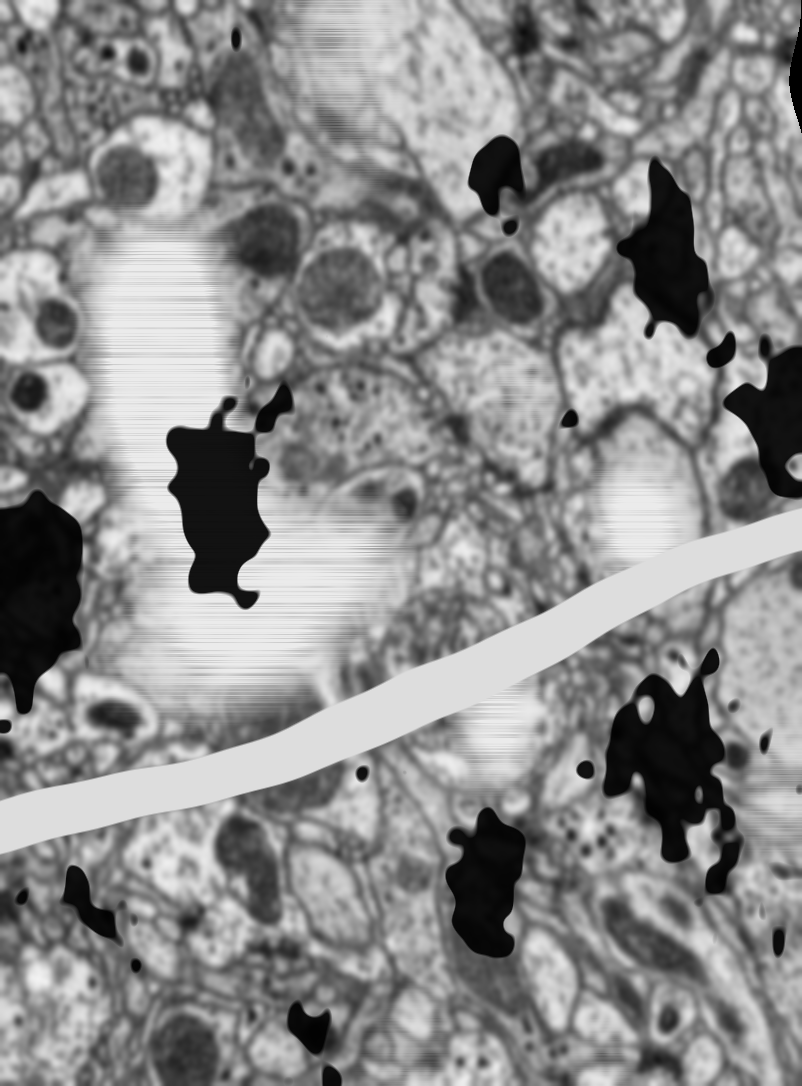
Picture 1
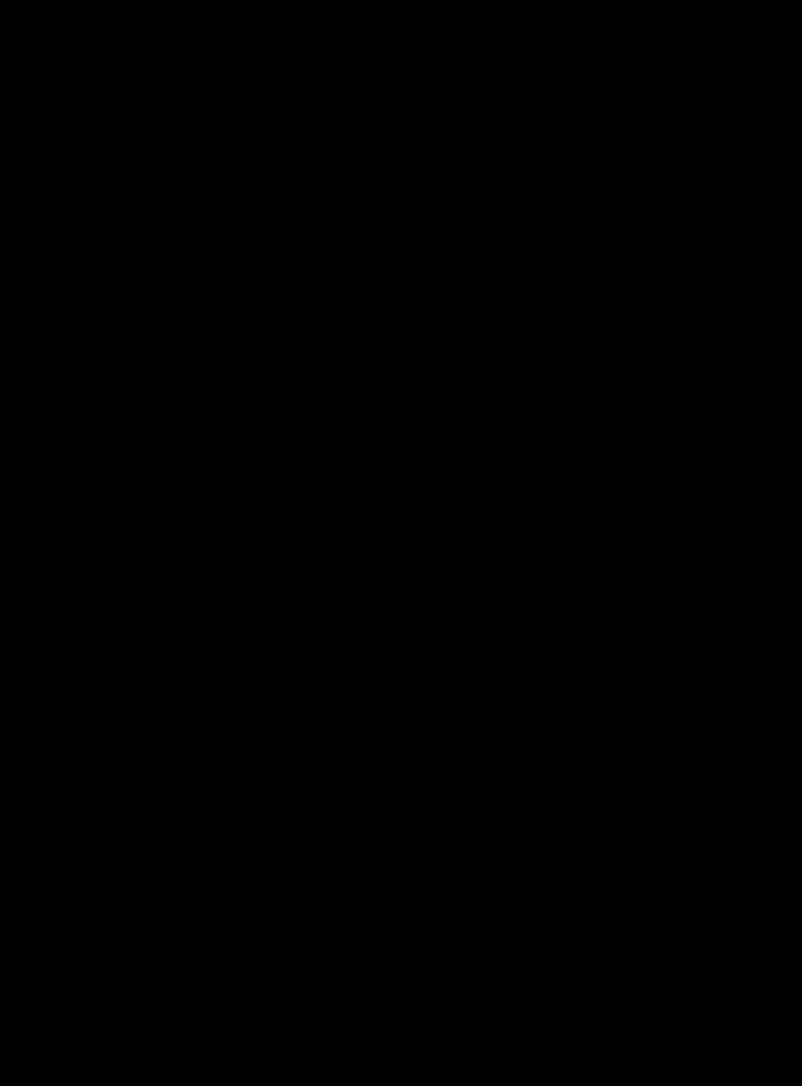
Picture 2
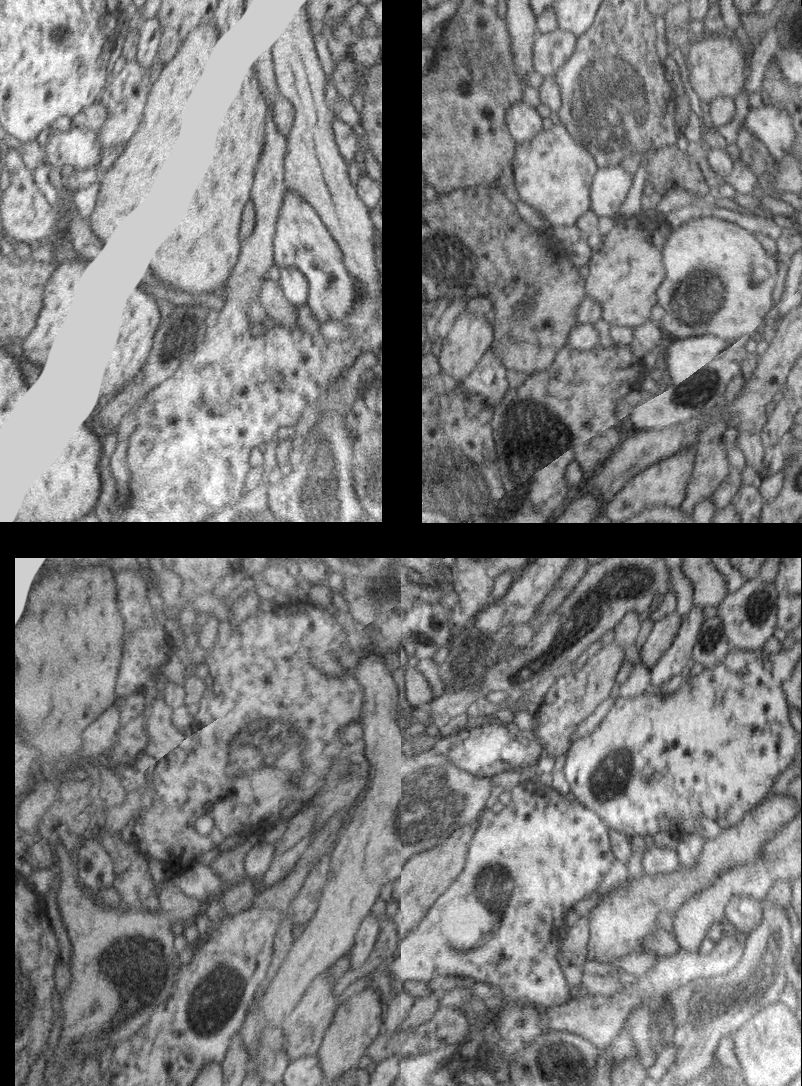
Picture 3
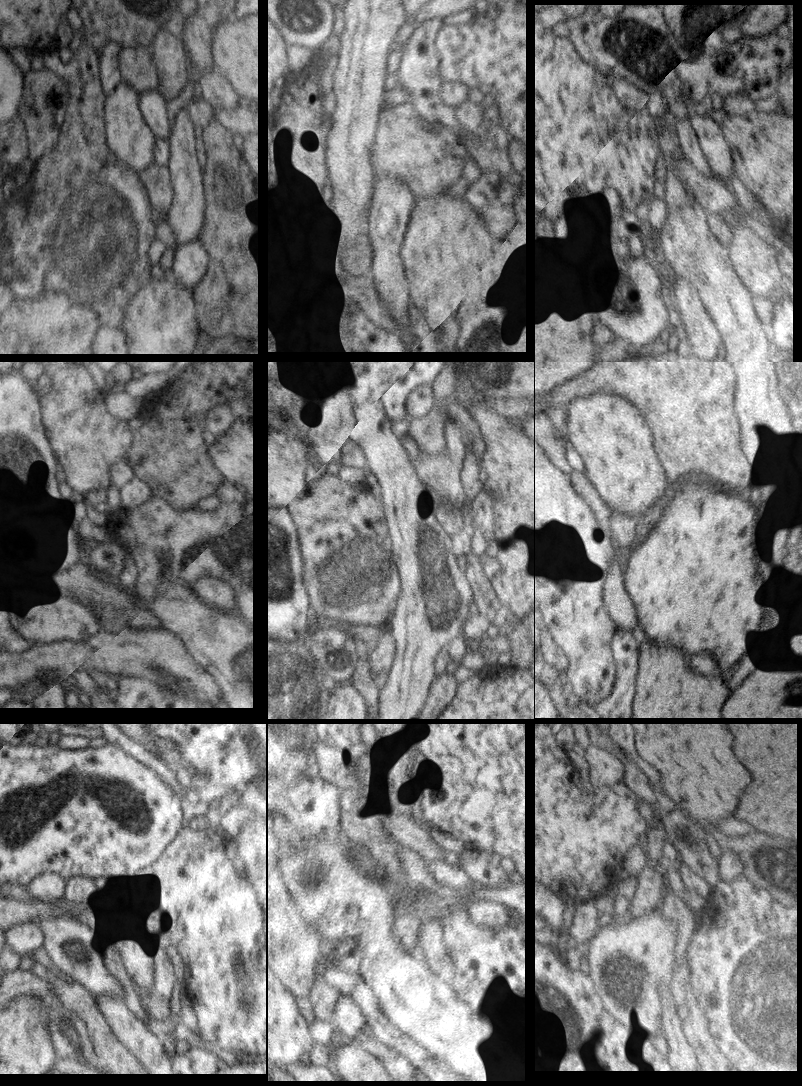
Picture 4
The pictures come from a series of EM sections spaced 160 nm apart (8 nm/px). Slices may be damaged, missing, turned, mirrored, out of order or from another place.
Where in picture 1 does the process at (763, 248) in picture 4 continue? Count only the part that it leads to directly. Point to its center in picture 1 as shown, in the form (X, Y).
(743, 189)

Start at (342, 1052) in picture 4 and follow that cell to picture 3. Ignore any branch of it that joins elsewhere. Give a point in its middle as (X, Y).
(357, 1021)

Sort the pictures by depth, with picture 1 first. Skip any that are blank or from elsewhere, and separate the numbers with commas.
1, 3, 4

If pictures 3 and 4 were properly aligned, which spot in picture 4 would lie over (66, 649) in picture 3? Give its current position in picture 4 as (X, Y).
(677, 698)

